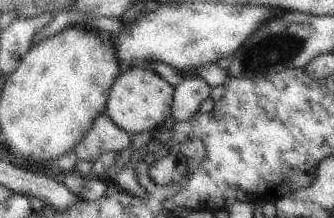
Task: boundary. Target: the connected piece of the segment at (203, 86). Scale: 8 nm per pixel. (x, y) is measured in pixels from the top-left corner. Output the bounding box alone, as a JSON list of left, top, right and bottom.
[171,76,213,122]

